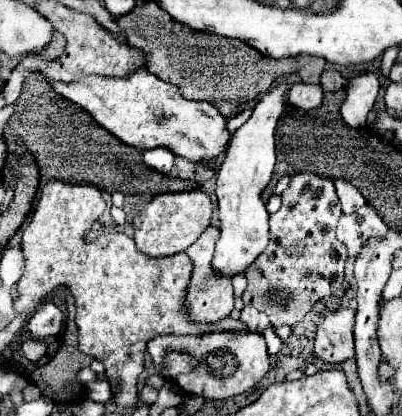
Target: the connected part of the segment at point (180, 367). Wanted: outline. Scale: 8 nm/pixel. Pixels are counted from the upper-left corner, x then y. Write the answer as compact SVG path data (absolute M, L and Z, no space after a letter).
M169 350L165 360L163 360L163 369L160 374L164 379L168 380L177 374L191 372L197 364L199 364L197 358L185 354L185 352Z

